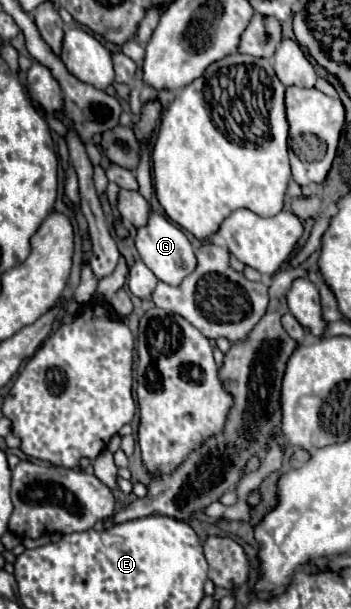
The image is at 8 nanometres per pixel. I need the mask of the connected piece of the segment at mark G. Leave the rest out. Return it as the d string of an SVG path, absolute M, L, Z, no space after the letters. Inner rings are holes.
M150 211L148 223L144 227L138 227L134 243L136 243L136 249L138 249L144 265L160 281L166 281L168 285L178 285L182 281L182 277L186 277L186 273L190 273L194 269L192 243L188 241L188 237L184 235L184 231L178 225L174 225L170 219L166 219L164 215L160 215L156 211Z

